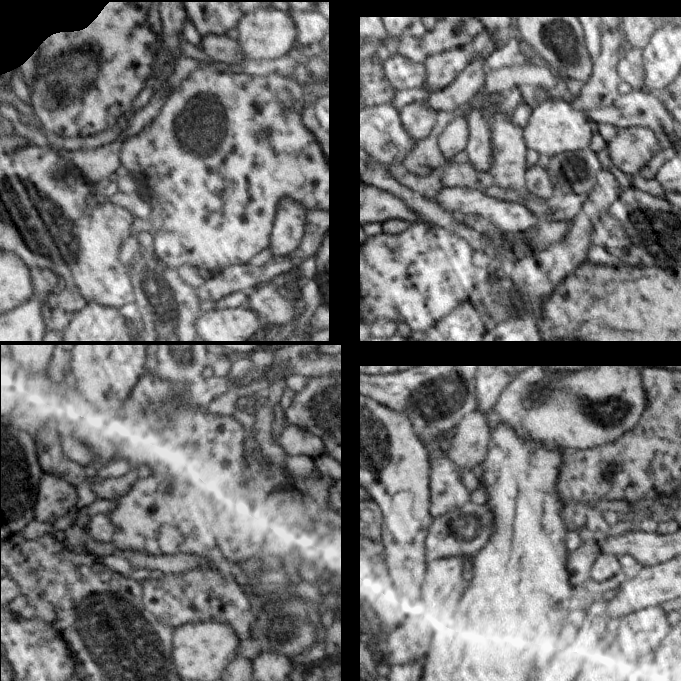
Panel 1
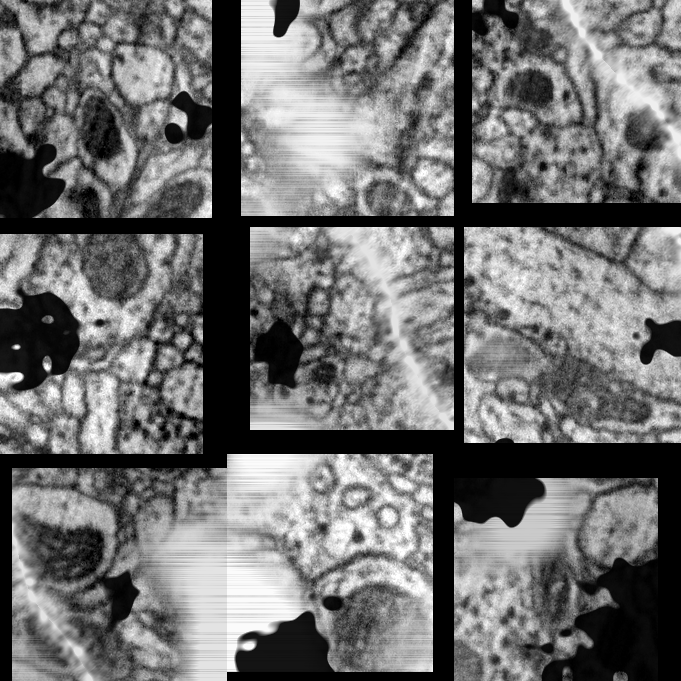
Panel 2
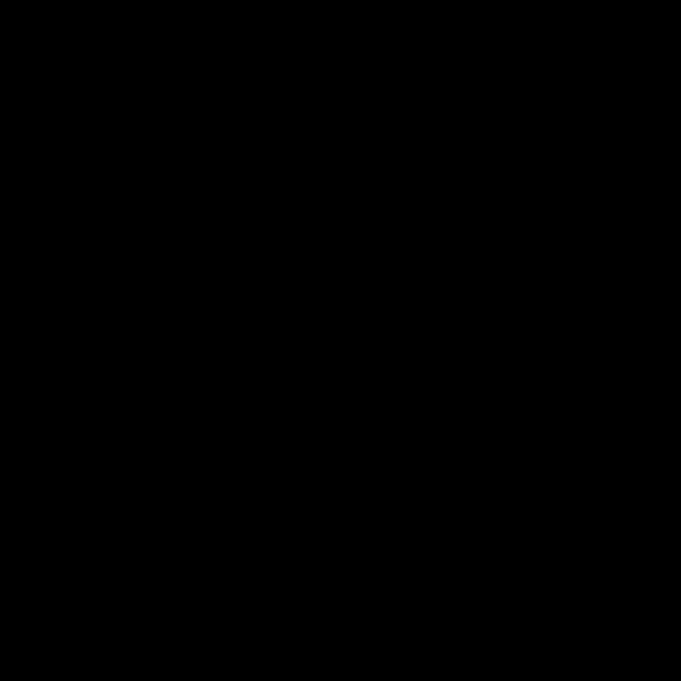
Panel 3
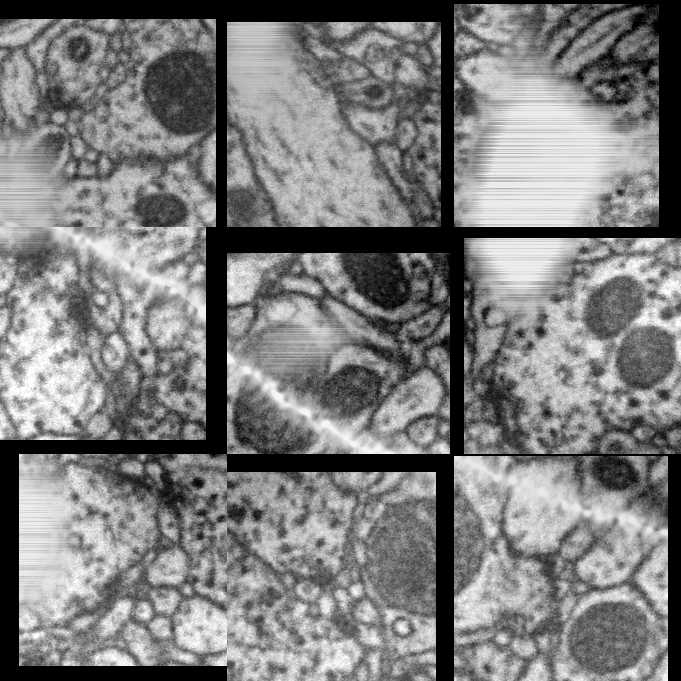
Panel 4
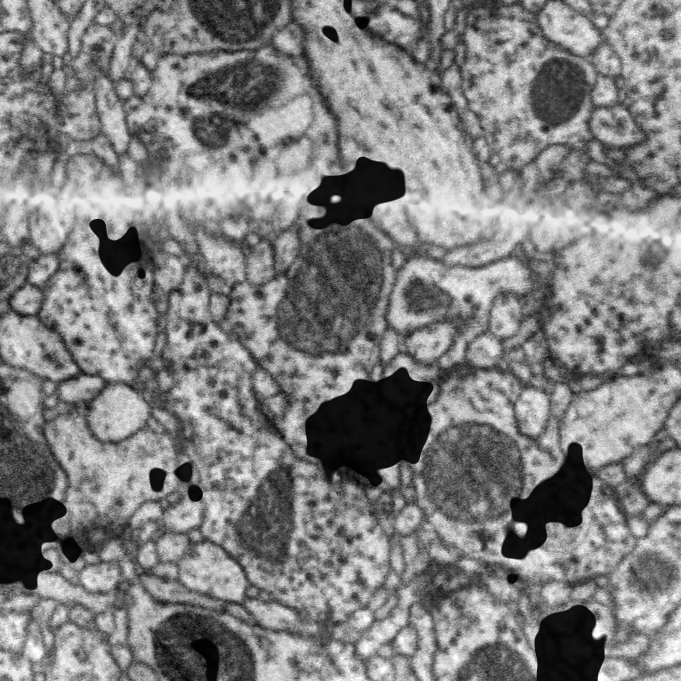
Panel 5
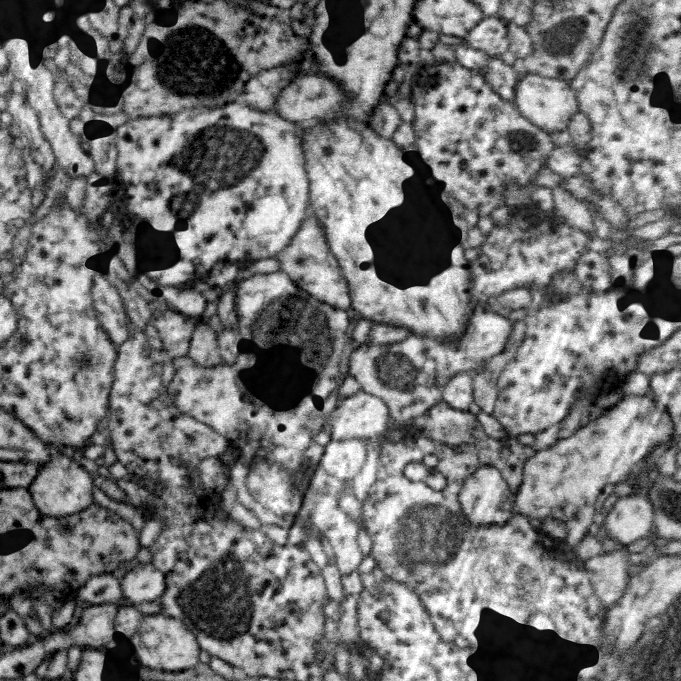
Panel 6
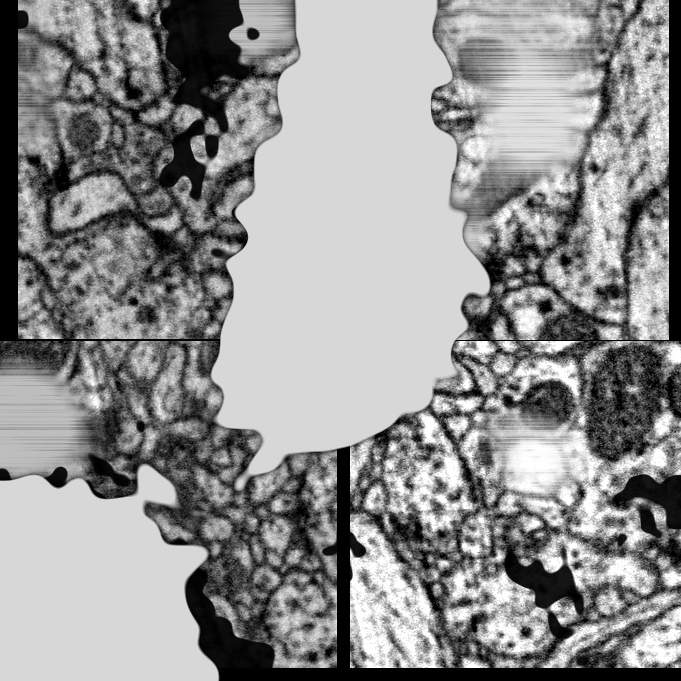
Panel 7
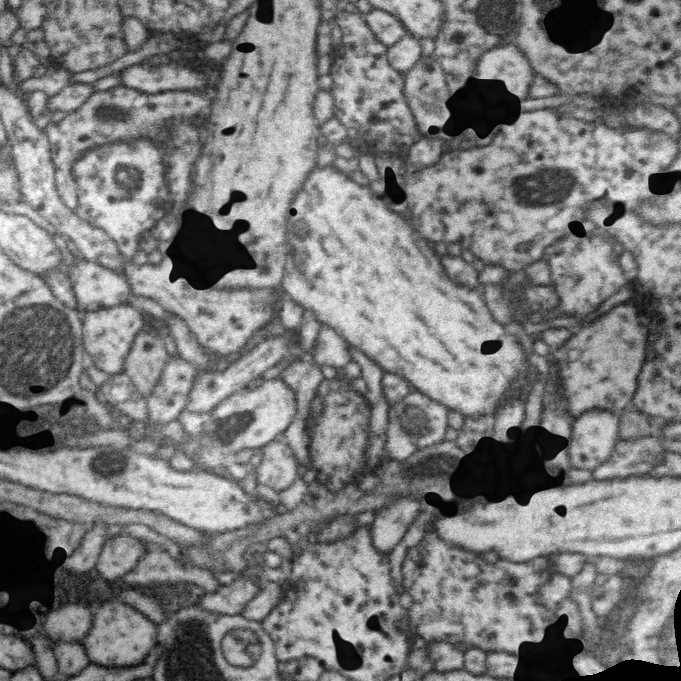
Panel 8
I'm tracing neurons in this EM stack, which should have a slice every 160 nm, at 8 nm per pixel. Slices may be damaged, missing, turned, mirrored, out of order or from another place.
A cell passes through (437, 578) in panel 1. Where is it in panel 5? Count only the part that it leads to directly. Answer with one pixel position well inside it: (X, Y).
(225, 261)

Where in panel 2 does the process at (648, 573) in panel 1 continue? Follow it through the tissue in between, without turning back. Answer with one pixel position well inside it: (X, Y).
(420, 308)

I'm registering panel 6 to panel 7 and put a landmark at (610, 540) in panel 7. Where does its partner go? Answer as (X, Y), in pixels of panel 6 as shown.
(636, 175)

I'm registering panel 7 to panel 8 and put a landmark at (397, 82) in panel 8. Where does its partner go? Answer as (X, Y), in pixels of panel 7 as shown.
(440, 468)

